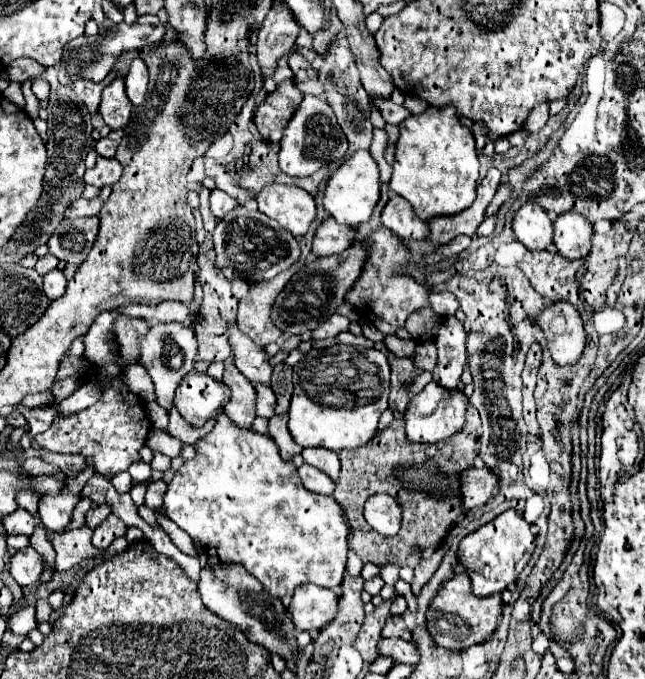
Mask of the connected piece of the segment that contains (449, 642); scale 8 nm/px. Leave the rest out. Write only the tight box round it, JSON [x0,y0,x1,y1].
[427,574,503,652]

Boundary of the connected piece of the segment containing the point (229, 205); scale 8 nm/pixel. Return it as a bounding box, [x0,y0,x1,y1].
[209,190,237,218]

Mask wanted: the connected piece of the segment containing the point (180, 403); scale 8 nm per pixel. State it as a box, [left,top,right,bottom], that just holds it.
[175,370,229,428]

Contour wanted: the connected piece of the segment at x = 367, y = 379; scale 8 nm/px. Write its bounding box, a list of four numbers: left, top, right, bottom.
[289,344,391,452]

